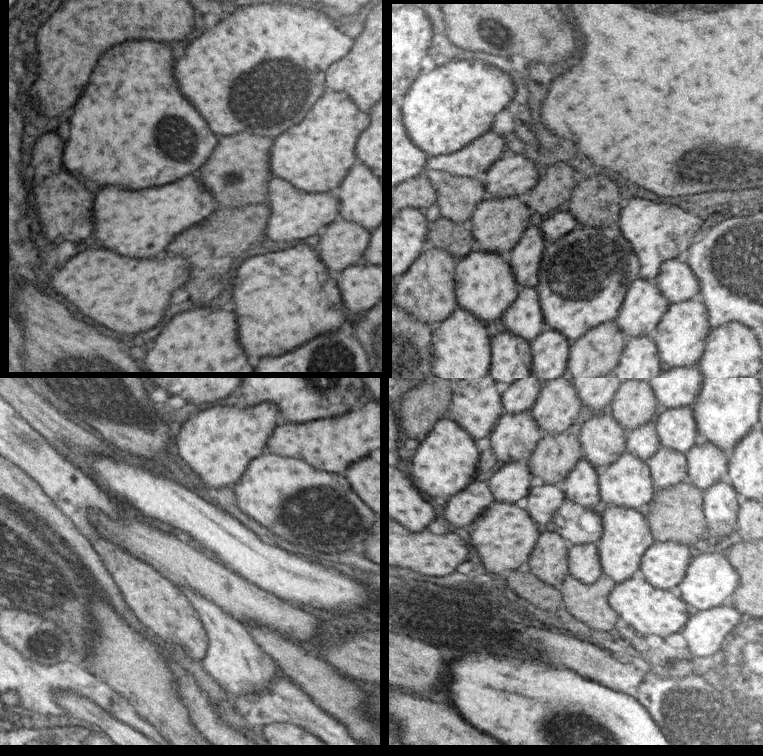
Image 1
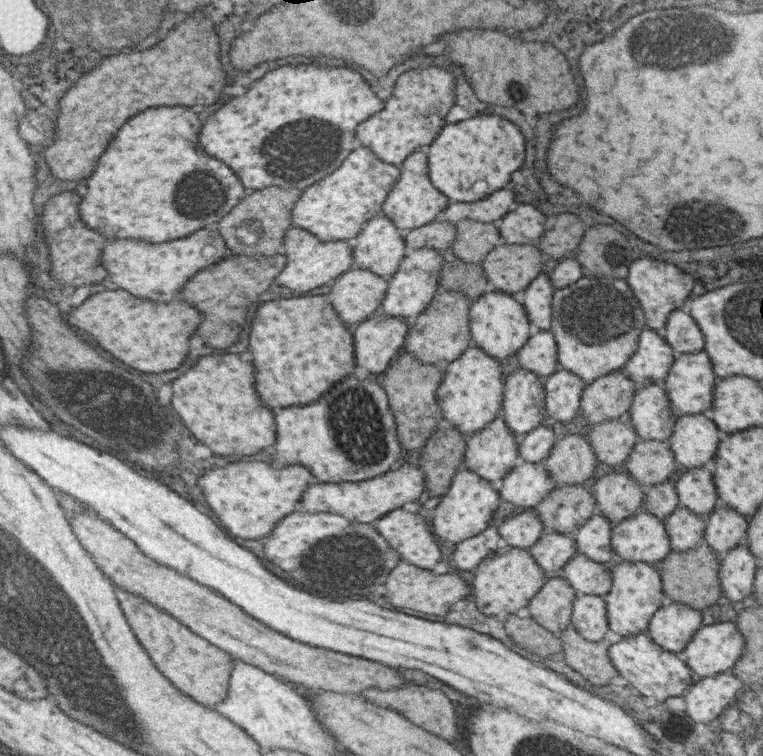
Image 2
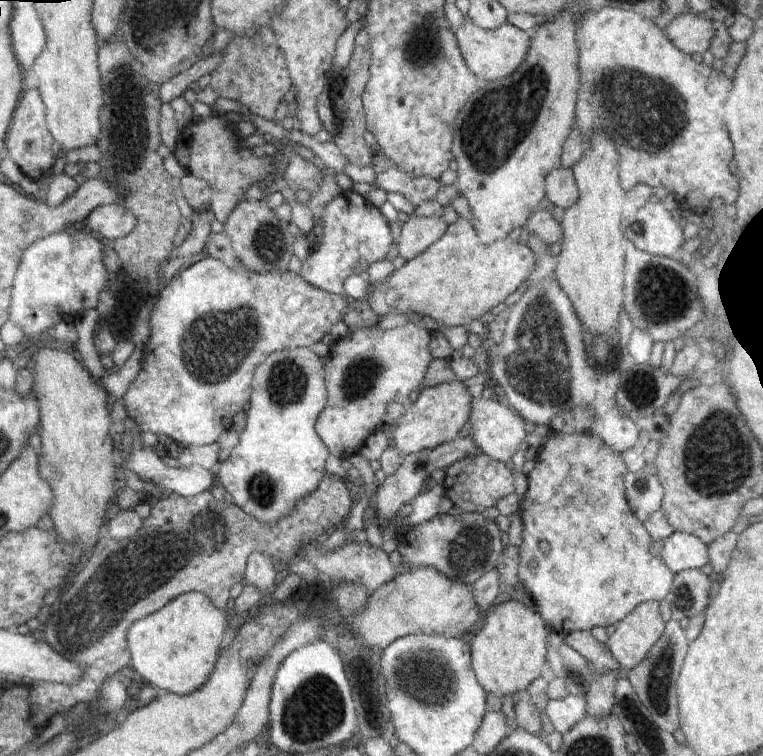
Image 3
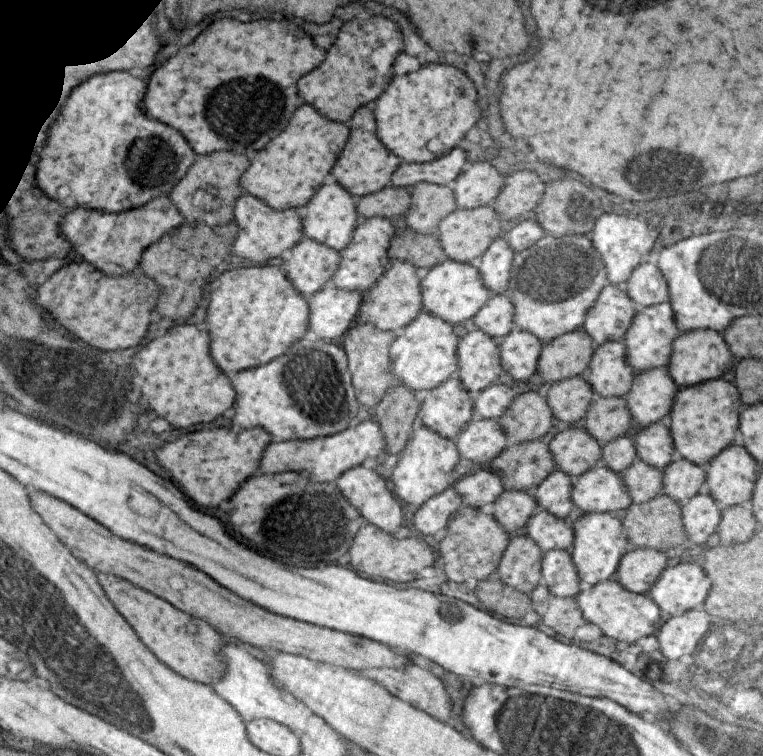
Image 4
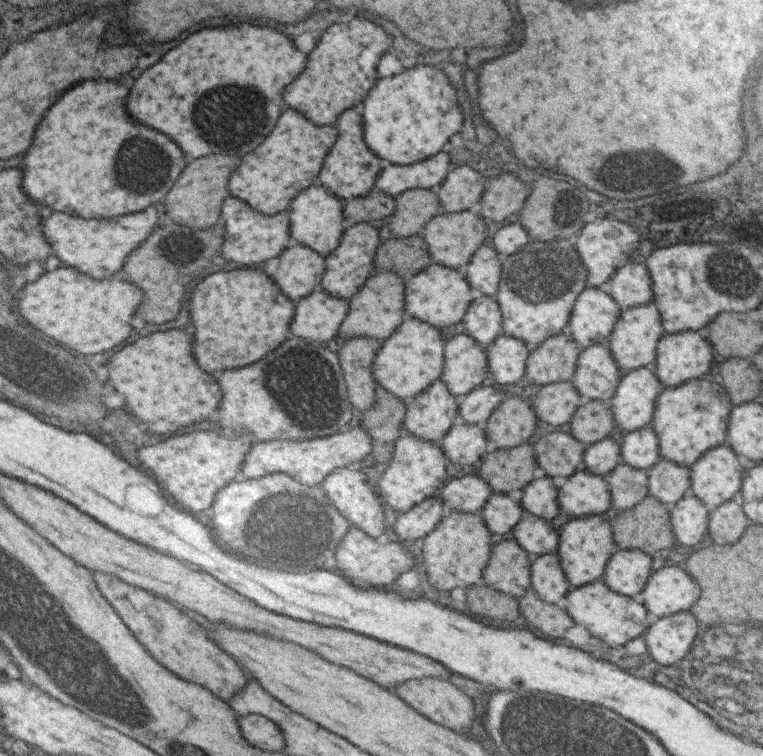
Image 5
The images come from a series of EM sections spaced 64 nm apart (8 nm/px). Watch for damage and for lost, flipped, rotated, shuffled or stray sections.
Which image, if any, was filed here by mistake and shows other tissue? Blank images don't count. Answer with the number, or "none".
3

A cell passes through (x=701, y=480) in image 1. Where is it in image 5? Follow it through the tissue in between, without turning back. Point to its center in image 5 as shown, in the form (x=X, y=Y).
(x=668, y=483)

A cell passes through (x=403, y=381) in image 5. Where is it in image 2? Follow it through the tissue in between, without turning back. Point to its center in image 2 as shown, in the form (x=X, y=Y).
(x=471, y=395)

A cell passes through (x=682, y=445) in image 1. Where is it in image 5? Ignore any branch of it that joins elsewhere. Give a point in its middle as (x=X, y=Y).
(x=639, y=449)

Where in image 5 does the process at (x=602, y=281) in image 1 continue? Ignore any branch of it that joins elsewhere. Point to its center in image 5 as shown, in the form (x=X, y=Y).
(x=538, y=285)

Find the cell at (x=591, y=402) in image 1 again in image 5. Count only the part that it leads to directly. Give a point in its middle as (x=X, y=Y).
(x=555, y=404)

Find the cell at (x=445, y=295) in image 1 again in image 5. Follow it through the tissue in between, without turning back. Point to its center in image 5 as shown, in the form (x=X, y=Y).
(x=377, y=309)

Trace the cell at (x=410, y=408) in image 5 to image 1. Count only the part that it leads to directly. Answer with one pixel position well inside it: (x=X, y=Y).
(x=475, y=403)

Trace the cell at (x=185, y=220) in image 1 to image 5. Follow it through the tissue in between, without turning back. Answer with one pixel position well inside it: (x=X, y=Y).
(x=97, y=247)

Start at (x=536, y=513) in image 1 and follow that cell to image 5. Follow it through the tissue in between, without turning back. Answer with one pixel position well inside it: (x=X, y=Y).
(x=500, y=514)

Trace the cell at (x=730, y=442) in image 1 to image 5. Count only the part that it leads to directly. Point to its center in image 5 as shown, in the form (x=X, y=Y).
(x=690, y=419)

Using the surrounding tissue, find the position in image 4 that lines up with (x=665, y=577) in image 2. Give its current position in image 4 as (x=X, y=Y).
(x=634, y=524)

